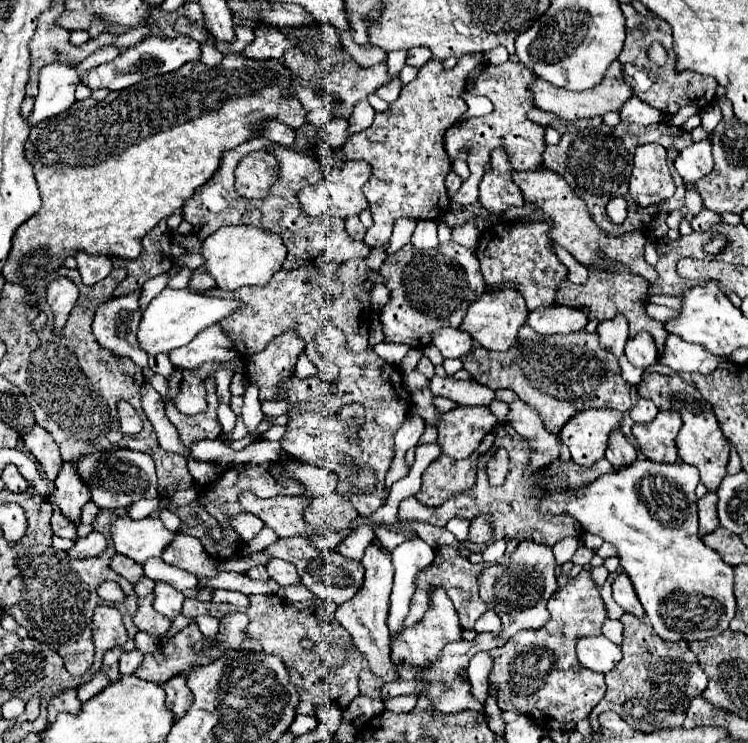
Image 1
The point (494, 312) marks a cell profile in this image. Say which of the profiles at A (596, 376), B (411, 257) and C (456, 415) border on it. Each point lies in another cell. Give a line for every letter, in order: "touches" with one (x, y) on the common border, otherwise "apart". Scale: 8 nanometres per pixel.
A: touches (509, 347)
B: touches (469, 306)
C: apart

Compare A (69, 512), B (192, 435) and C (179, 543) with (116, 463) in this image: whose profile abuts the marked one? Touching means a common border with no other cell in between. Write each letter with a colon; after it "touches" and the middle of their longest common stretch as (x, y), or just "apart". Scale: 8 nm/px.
A: touches (81, 480)
B: apart
C: apart

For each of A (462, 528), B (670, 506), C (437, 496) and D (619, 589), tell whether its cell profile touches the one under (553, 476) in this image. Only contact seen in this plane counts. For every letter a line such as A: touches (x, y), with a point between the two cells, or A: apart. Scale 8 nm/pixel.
A: touches (457, 517)
B: touches (564, 514)
C: touches (447, 499)
D: apart

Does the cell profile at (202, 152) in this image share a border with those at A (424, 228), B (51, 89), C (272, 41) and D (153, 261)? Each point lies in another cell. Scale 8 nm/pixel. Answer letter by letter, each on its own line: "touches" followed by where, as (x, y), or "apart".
A: apart
B: touches (53, 115)
C: touches (259, 59)
D: touches (141, 245)

